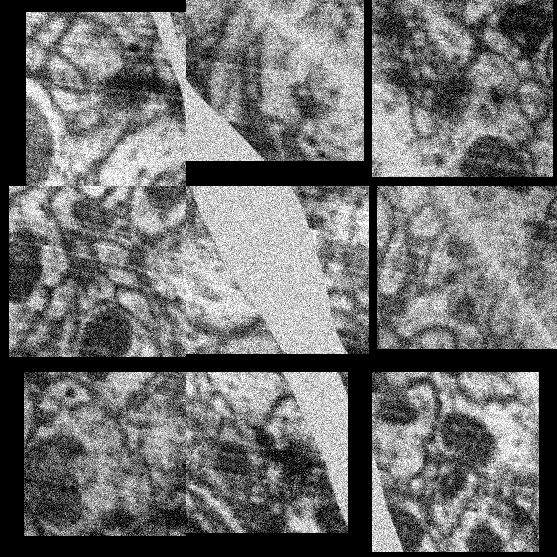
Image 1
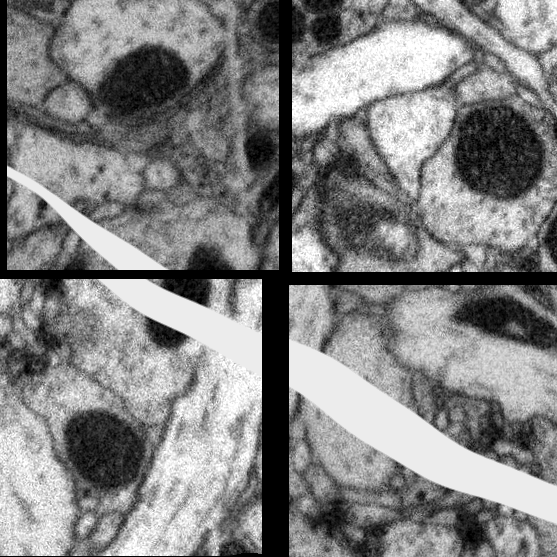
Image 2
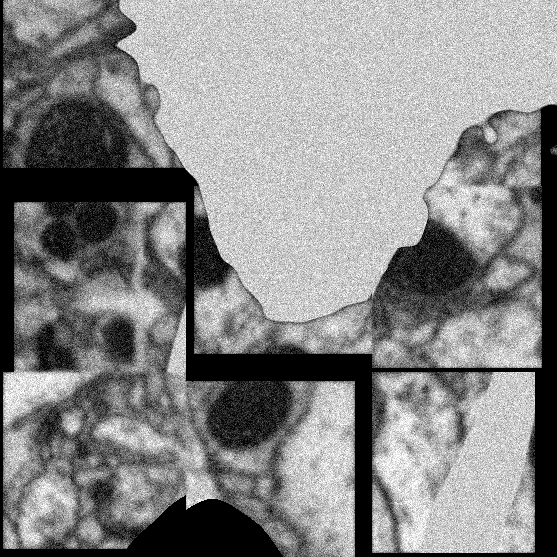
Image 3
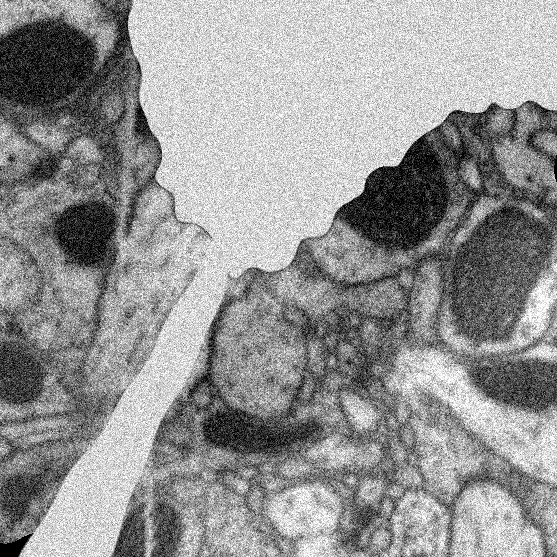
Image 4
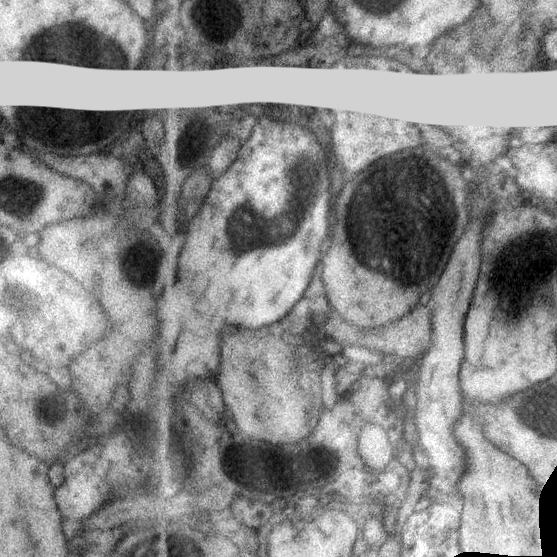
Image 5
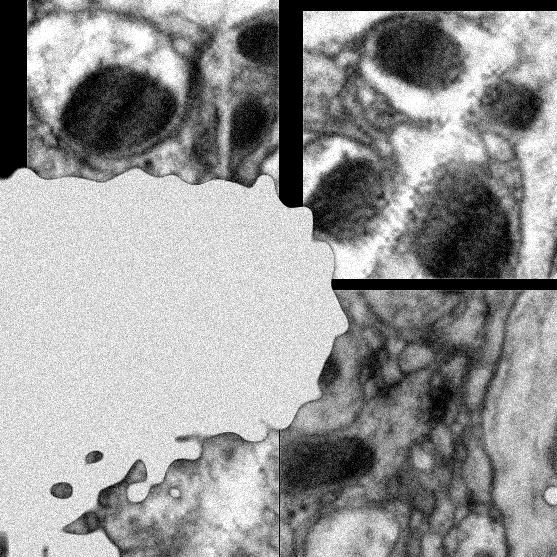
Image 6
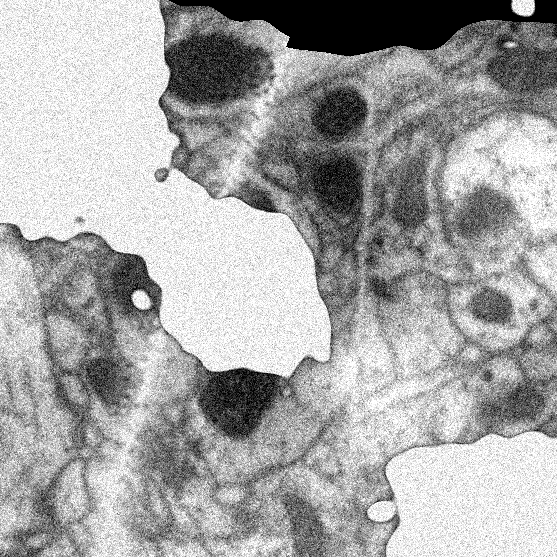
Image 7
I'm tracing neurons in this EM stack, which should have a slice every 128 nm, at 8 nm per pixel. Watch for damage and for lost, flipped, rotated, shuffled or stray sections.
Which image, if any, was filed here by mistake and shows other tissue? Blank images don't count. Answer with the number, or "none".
1

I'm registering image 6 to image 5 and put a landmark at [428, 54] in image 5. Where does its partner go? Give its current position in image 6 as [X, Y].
[486, 109]

